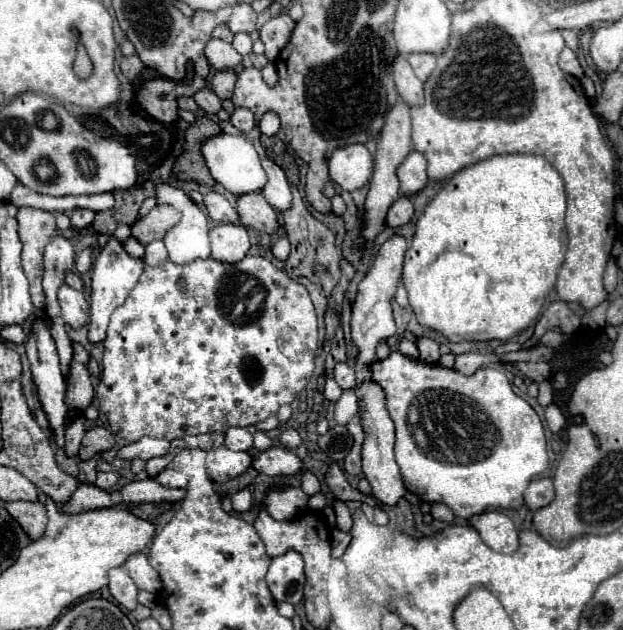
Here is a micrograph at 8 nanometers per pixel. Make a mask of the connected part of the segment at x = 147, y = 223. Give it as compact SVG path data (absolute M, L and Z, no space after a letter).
M157 205L149 211L143 219L131 225L131 235L141 243L147 245L155 239L163 239L165 233L179 223L181 213L171 205Z

